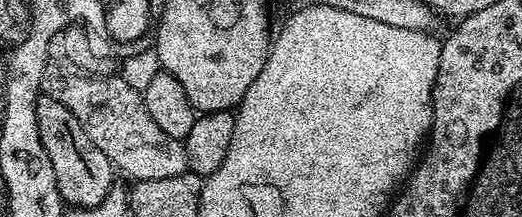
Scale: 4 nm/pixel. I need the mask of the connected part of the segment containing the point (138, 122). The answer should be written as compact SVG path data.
M47 66L43 69L43 77L39 83L40 93L57 98L57 102L61 102L61 106L69 109L73 113L73 118L77 118L77 122L81 122L81 130L85 130L85 134L89 134L89 138L93 138L93 146L97 146L97 150L101 150L101 154L105 154L105 158L109 158L118 171L120 168L125 175L131 176L132 181L173 178L177 174L188 171L187 155L183 150L182 143L169 138L169 134L165 134L165 130L161 130L161 126L157 126L157 122L153 122L153 118L149 118L149 110L145 110L145 102L141 93L133 86L129 86L129 82L125 82L122 75L82 76L79 73L82 71L79 70L62 72L59 68L51 67Z

